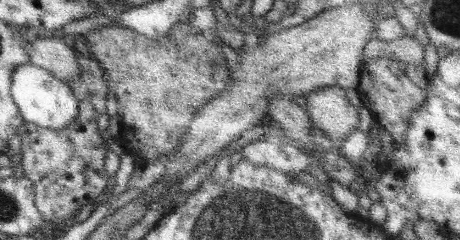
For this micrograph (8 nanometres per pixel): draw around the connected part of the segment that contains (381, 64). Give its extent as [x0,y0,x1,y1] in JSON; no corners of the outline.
[356,57,425,142]

